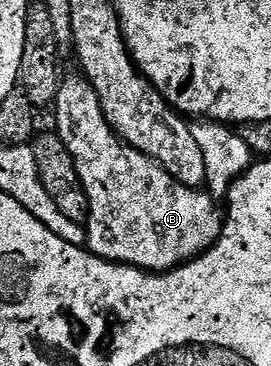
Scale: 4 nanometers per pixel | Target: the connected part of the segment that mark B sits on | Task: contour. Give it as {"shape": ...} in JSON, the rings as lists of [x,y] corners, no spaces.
{"shape":[[[67,76],[63,80],[58,92],[57,109],[58,138],[68,147],[80,175],[80,183],[88,195],[90,214],[84,226],[85,248],[105,261],[117,261],[119,265],[130,265],[133,269],[164,273],[167,269],[185,265],[213,247],[222,234],[224,220],[223,210],[218,210],[219,202],[205,188],[193,189],[178,182],[160,163],[122,141],[104,117],[100,99],[84,76]]]}

